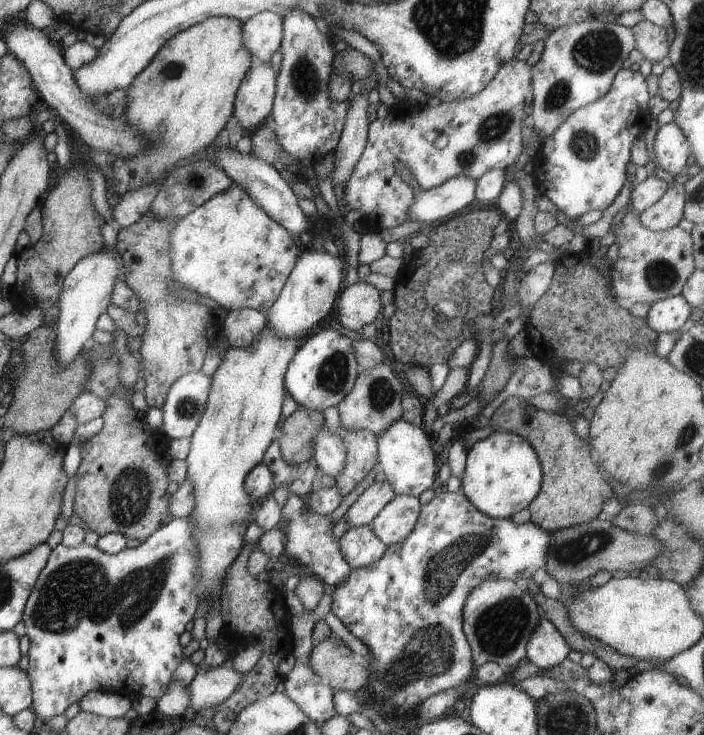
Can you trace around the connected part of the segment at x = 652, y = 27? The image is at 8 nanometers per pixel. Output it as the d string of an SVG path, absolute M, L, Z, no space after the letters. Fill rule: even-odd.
M643 19L631 27L631 32L635 48L642 54L643 59L655 63L667 56L668 42L664 28Z

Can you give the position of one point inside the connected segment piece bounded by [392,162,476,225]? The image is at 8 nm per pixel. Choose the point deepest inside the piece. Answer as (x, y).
(450, 196)

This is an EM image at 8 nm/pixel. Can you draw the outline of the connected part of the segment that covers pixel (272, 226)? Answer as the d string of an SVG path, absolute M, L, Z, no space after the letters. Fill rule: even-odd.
M231 182L223 192L177 217L169 232L169 262L172 280L211 298L225 311L251 308L265 314L297 262L297 246L283 226Z

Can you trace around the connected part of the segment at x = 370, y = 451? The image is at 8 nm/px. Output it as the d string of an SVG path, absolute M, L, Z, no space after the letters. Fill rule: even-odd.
M338 428L337 433L346 446L346 457L343 470L337 474L337 478L334 478L334 485L343 497L351 492L378 462L376 436L365 429Z

